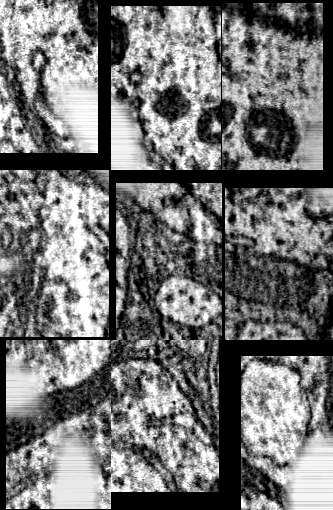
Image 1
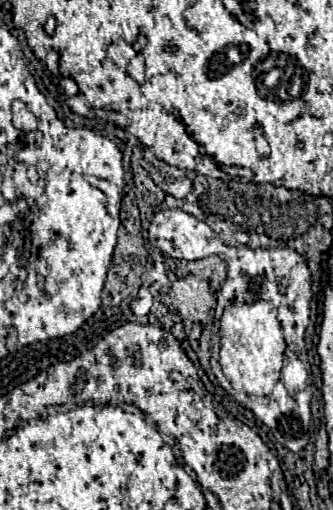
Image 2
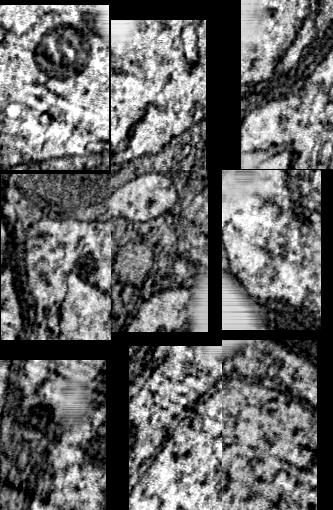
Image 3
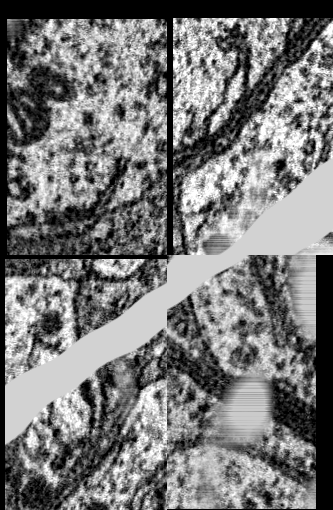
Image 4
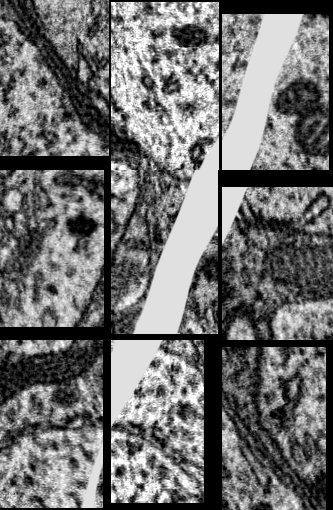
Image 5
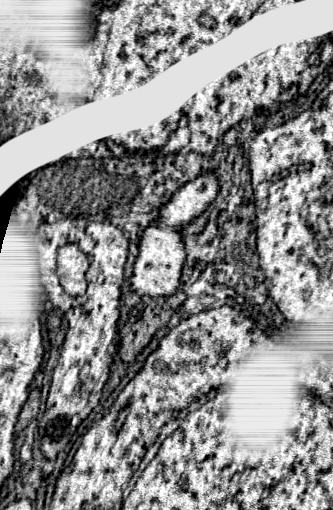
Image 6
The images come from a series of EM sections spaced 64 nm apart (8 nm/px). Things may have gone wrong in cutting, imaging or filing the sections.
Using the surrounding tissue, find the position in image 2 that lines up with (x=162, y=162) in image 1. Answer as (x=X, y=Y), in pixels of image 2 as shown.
(x=161, y=104)

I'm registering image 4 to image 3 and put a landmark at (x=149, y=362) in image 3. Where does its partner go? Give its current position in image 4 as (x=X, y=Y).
(x=118, y=439)

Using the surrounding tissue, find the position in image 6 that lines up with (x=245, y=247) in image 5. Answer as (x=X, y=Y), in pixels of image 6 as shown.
(x=167, y=183)

